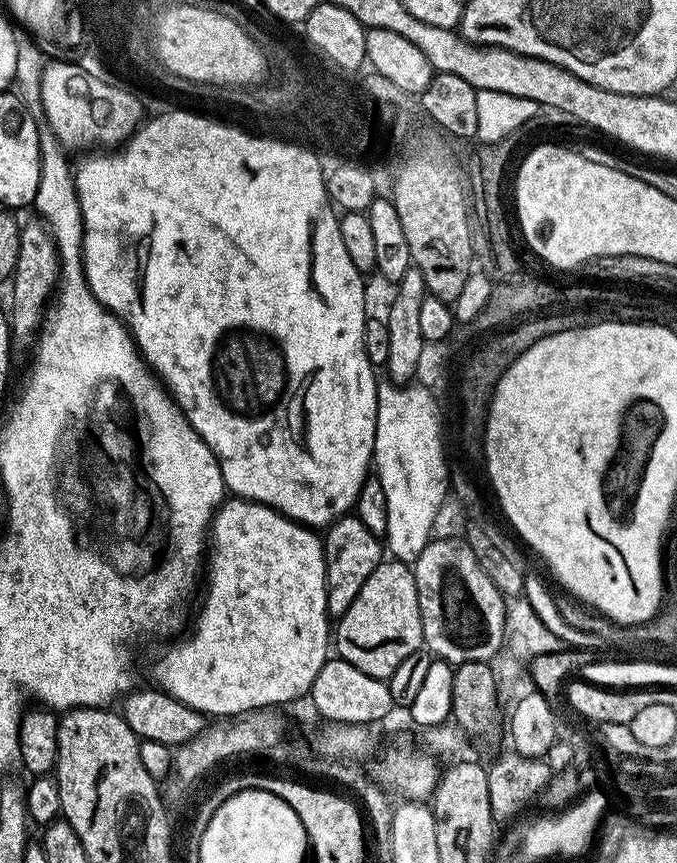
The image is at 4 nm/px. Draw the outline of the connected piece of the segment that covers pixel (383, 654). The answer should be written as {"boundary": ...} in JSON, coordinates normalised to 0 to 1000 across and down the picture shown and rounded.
{"boundary":[[[569,648],[541,670],[535,684],[529,684],[529,693],[517,698],[517,707],[495,720],[495,759],[517,767],[517,772],[529,772],[535,781],[572,789],[606,758],[622,754],[625,744],[614,664],[598,650]]]}

